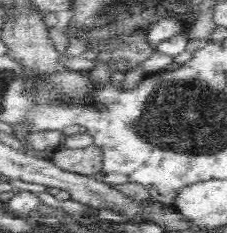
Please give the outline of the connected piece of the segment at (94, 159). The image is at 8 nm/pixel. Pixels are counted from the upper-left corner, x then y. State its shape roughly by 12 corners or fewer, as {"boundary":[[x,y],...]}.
{"boundary":[[95,144],[63,149],[51,161],[63,172],[91,177],[103,168]]}

